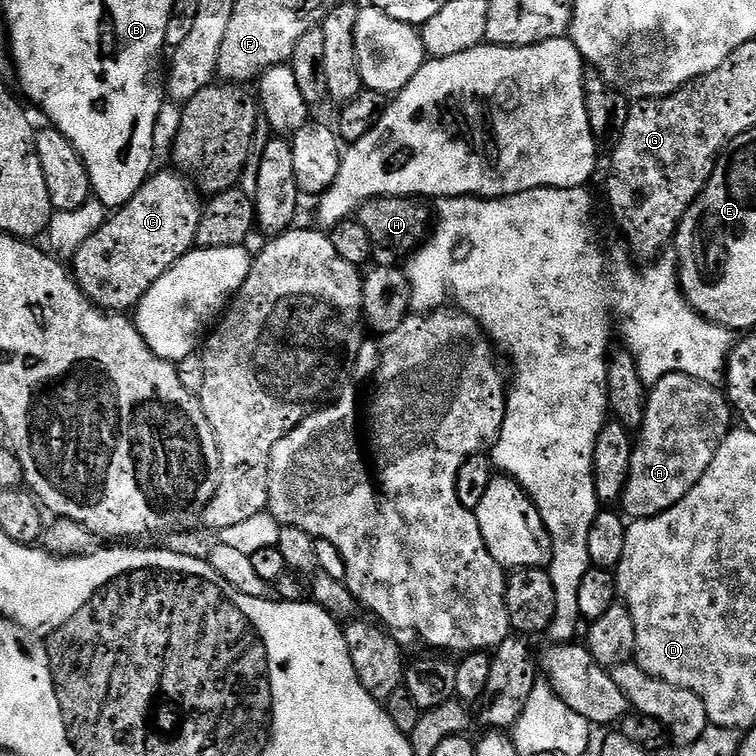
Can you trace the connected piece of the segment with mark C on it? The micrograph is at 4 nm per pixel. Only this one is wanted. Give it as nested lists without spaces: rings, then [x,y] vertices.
[[[158,172],[149,175],[127,204],[115,209],[71,257],[76,287],[101,310],[120,314],[135,309],[152,283],[196,244],[201,201],[196,201],[181,175]]]

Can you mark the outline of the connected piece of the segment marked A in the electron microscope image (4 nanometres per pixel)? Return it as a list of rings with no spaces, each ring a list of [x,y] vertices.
[[[677,372],[664,376],[657,384],[651,385],[644,405],[644,421],[632,449],[630,474],[622,497],[623,515],[632,520],[648,520],[673,508],[700,481],[718,446],[733,427],[732,420],[734,421],[733,409],[728,403],[727,395],[719,387],[704,384]]]

